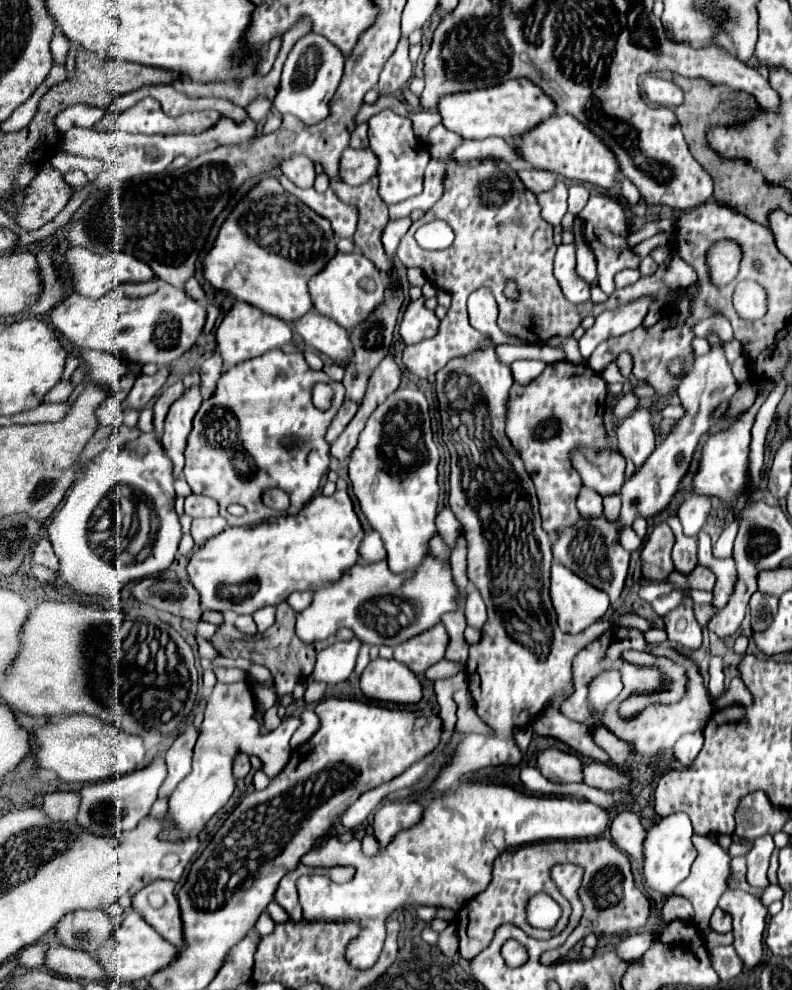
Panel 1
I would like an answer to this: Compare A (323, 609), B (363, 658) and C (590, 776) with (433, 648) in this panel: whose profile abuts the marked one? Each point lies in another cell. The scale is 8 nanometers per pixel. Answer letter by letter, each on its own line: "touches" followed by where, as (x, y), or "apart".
A: touches (416, 635)
B: apart
C: apart

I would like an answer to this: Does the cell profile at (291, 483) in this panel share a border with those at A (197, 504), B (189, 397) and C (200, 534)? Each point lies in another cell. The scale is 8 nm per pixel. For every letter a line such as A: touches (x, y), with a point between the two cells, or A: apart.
A: touches (211, 497)
B: touches (189, 434)
C: touches (223, 518)

